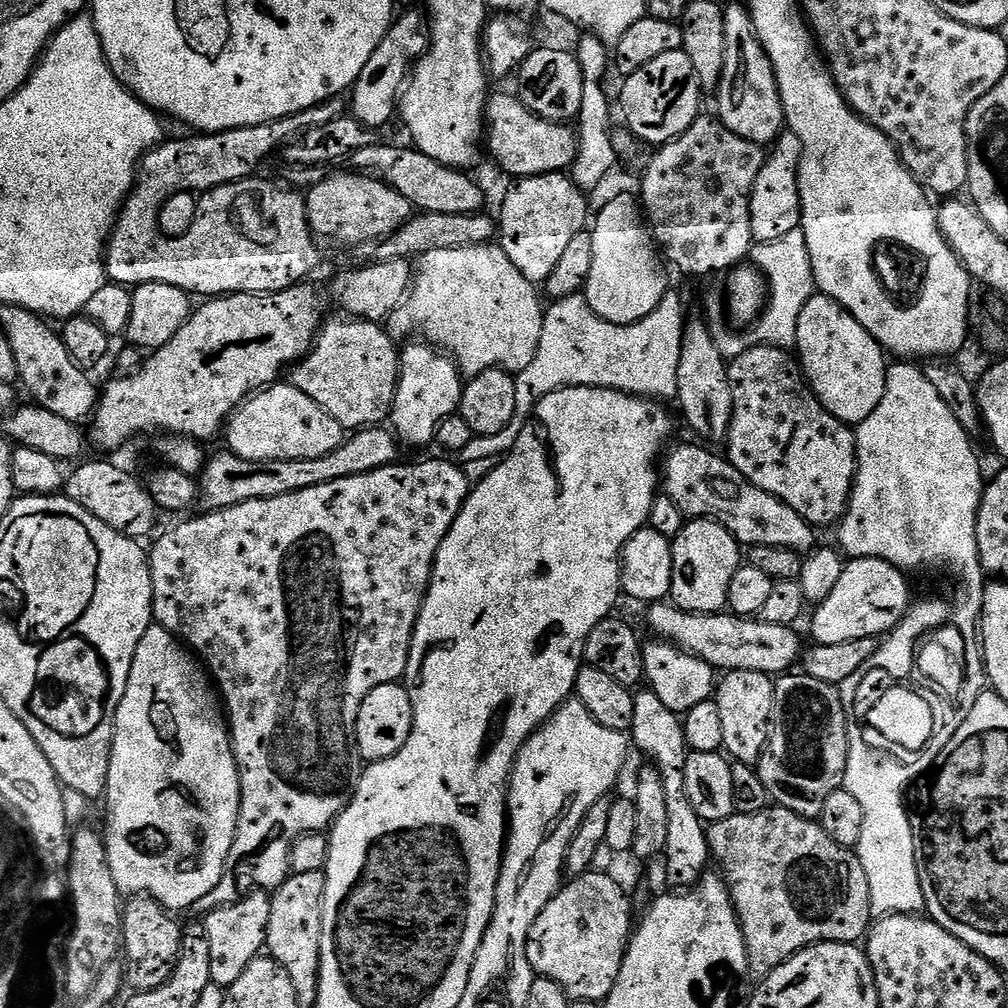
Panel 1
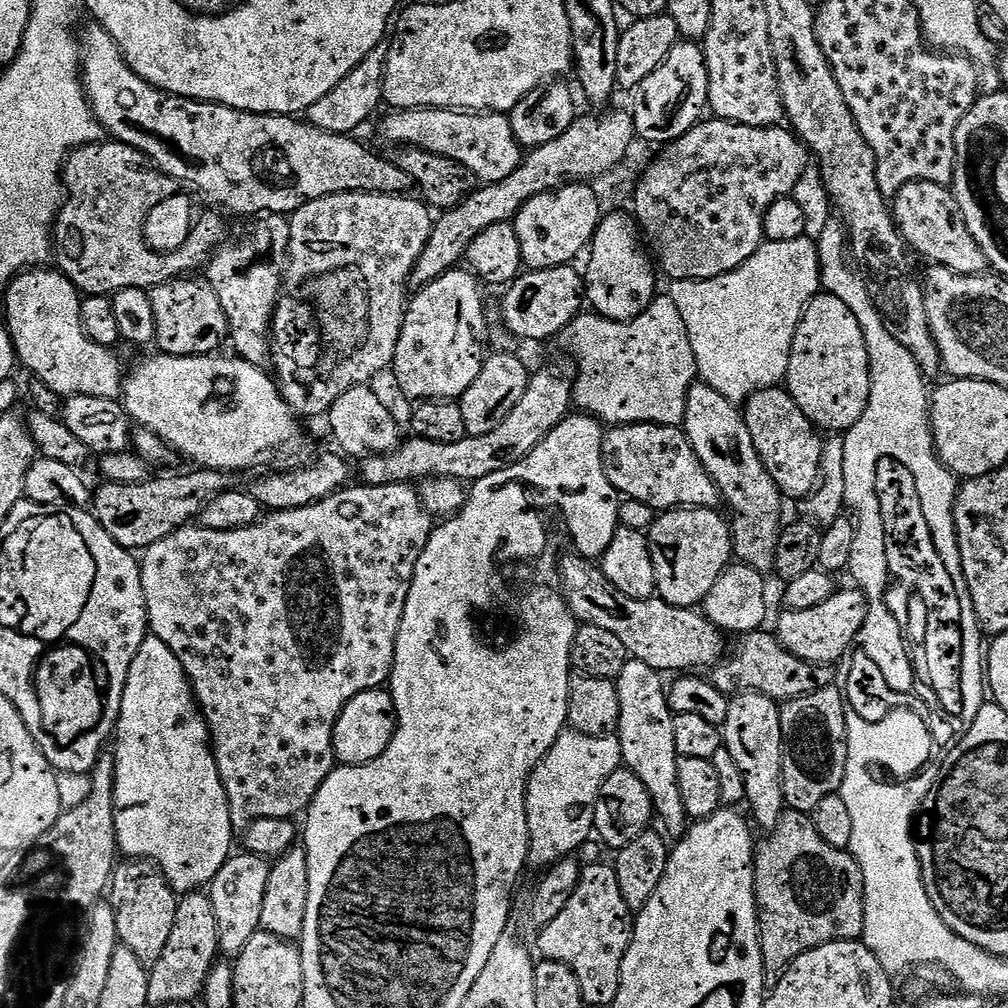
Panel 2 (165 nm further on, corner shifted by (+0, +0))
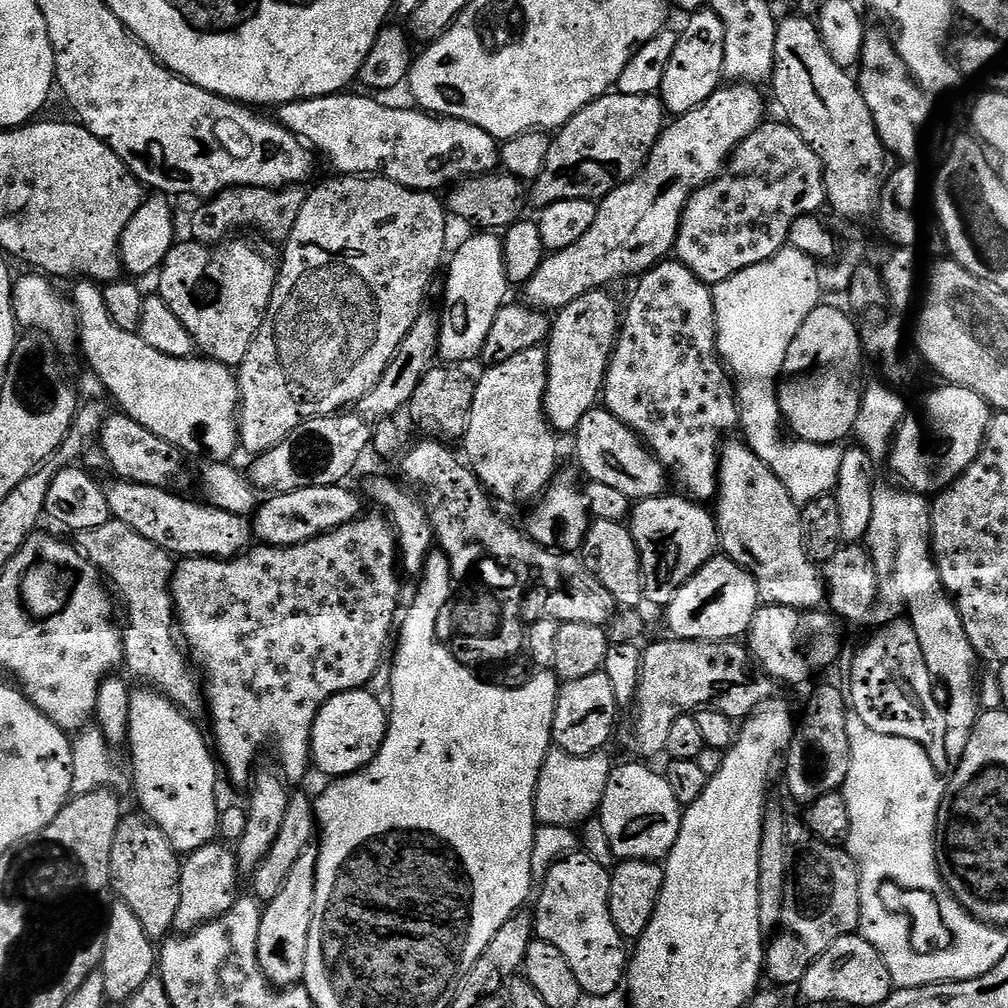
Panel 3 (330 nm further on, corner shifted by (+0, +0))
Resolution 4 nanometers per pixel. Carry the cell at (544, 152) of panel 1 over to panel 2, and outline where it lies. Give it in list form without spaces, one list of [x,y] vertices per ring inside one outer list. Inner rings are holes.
[[[405,108],[392,110],[384,120],[384,136],[392,146],[430,150],[454,158],[480,184],[502,182],[518,170],[522,149],[514,138],[512,121],[499,112],[473,112],[451,108]]]

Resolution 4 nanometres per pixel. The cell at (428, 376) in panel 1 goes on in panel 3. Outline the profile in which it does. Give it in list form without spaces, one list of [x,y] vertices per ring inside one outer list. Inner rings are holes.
[[[488,230],[476,235],[480,236],[470,237],[453,256],[451,253],[446,264],[448,277],[444,280],[444,308],[439,309],[438,345],[439,359],[444,362],[464,362],[460,360],[472,360],[475,356],[477,359],[484,351],[486,334],[490,334],[498,310],[509,299],[510,285],[504,270],[501,237]]]

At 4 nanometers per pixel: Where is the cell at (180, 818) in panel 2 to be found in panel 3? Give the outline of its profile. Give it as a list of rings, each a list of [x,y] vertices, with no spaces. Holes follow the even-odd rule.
[[[140,686],[137,689],[132,692],[132,697],[130,698],[130,722],[128,723],[128,739],[126,741],[126,748],[132,751],[132,788],[136,791],[137,802],[140,803],[141,809],[139,808],[139,811],[152,823],[160,827],[162,834],[166,834],[166,838],[171,842],[177,853],[187,854],[213,843],[218,836],[221,813],[221,809],[219,807],[216,808],[216,768],[218,772],[218,760],[210,747],[209,741],[208,744],[204,741],[199,728],[191,721],[193,719],[183,708],[176,707],[167,696],[163,696],[162,693],[157,692],[154,688]]]

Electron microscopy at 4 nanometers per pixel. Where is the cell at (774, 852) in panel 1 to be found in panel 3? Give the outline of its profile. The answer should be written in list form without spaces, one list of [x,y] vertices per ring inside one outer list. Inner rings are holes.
[[[789,823],[786,838],[786,902],[782,906],[780,929],[771,937],[764,953],[764,971],[767,979],[772,979],[776,984],[796,986],[806,974],[806,970],[810,970],[810,966],[814,966],[819,956],[826,954],[826,950],[830,950],[830,946],[834,946],[838,938],[851,936],[859,929],[860,871],[856,869],[856,863],[848,851],[814,838],[803,823]]]

